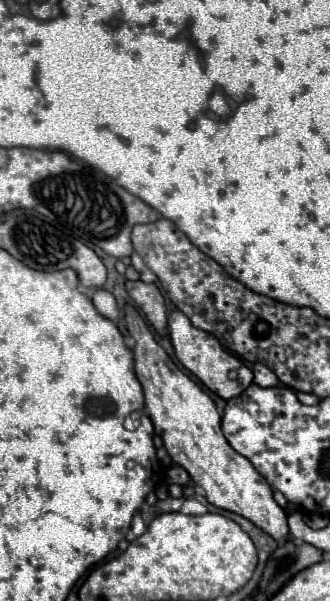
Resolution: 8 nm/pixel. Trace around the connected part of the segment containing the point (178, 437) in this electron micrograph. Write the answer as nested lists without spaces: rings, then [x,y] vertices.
[[[127,303],[123,307],[123,313],[127,331],[135,339],[135,373],[145,393],[143,411],[151,419],[153,427],[159,429],[159,435],[171,459],[187,469],[193,483],[205,489],[205,497],[211,505],[243,515],[277,541],[289,539],[285,511],[275,503],[271,487],[249,463],[249,459],[231,449],[223,437],[221,415],[217,413],[211,397],[171,361],[171,357],[155,341],[151,329],[133,305]]]

